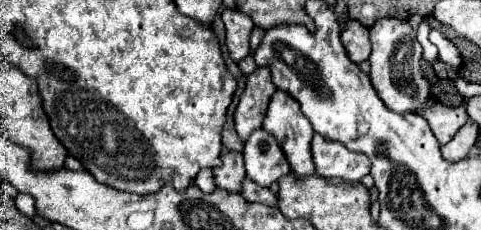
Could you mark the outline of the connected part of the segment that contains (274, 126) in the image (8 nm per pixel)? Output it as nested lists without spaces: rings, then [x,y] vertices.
[[[278,90],[278,92],[272,96],[262,128],[264,128],[266,132],[270,132],[270,134],[278,140],[280,148],[282,148],[284,154],[286,154],[286,160],[290,162],[290,170],[292,170],[292,174],[294,174],[296,178],[306,178],[306,176],[316,174],[316,172],[314,172],[314,162],[310,160],[310,140],[312,140],[312,136],[314,136],[314,130],[312,130],[312,126],[310,126],[310,120],[302,114],[300,104],[298,104],[288,92]]]

